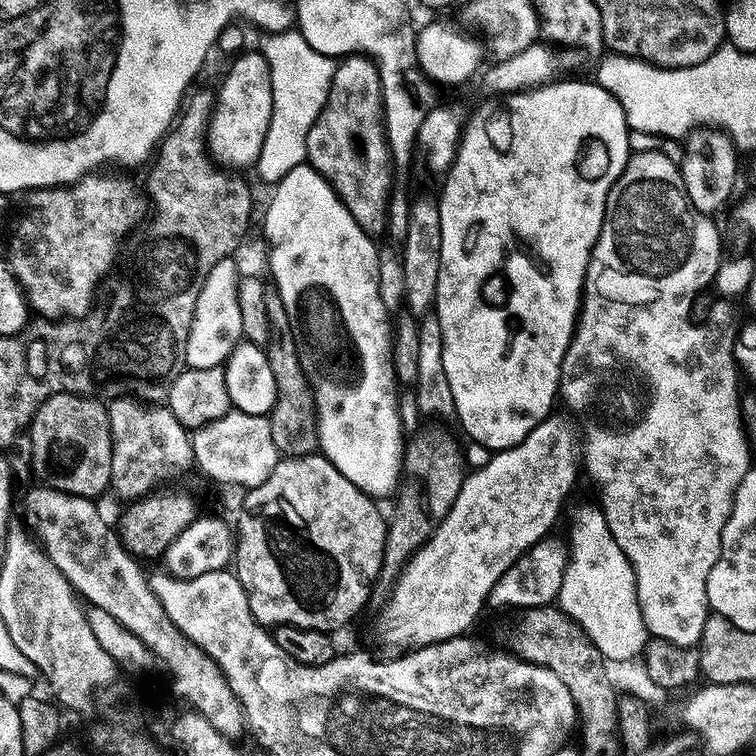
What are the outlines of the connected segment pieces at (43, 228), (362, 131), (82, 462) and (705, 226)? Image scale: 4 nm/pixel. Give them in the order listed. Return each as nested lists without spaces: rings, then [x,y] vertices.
[[[85,174],[75,182],[65,183],[63,186],[31,189],[23,197],[24,209],[21,210],[20,217],[12,228],[12,237],[8,240],[6,259],[12,267],[12,275],[20,283],[29,309],[49,320],[83,318],[91,313],[97,299],[96,287],[99,286],[100,279],[111,270],[112,263],[116,260],[116,251],[119,248],[121,251],[126,237],[133,231],[131,228],[140,219],[145,219],[146,196],[141,189],[141,193],[136,189],[134,181],[127,180],[124,176],[94,175]]]
[[[353,54],[335,65],[325,106],[306,134],[307,163],[336,191],[354,222],[373,238],[384,230],[388,187],[394,184],[388,144],[382,129],[380,75],[374,61]]]
[[[59,392],[42,402],[40,409],[33,414],[30,425],[32,468],[40,479],[37,481],[46,481],[49,488],[57,488],[75,496],[100,498],[104,491],[109,491],[112,483],[112,435],[105,401],[88,399],[92,398],[74,392]]]
[[[632,152],[629,155],[622,174],[616,179],[606,198],[602,228],[590,254],[590,262],[586,266],[584,295],[580,298],[576,328],[572,331],[572,341],[562,358],[558,391],[562,404],[564,400],[565,406],[576,415],[576,420],[584,431],[582,468],[583,471],[584,468],[588,471],[589,478],[596,483],[596,488],[600,491],[598,507],[604,511],[606,526],[610,526],[614,542],[622,546],[622,554],[626,554],[626,558],[632,563],[638,606],[648,627],[648,635],[682,647],[699,645],[702,638],[702,630],[710,615],[706,598],[706,578],[710,578],[710,570],[714,570],[714,562],[718,562],[720,557],[722,530],[730,518],[730,510],[734,506],[734,494],[742,478],[746,478],[750,467],[748,461],[750,445],[742,423],[742,391],[740,392],[740,384],[736,381],[738,360],[734,355],[733,345],[721,343],[714,334],[708,336],[704,331],[695,331],[687,319],[689,304],[697,303],[696,295],[718,276],[722,268],[722,232],[721,229],[720,232],[716,229],[714,220],[711,215],[693,208],[687,196],[686,186],[683,185],[678,164],[671,161],[666,154]]]

